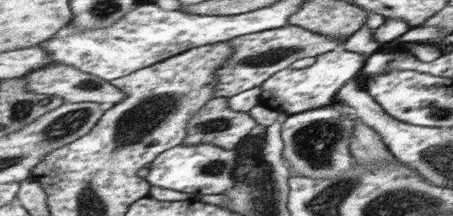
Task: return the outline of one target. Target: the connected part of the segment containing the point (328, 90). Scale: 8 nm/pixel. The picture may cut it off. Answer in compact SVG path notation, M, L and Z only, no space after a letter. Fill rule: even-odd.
M344 43L334 51L326 52L314 59L312 66L306 68L283 68L266 79L261 84L262 94L260 103L268 106L275 112L286 112L288 115L304 112L320 106L333 105L335 96L348 79L356 77L358 71L364 66L366 57L358 52L348 52Z

